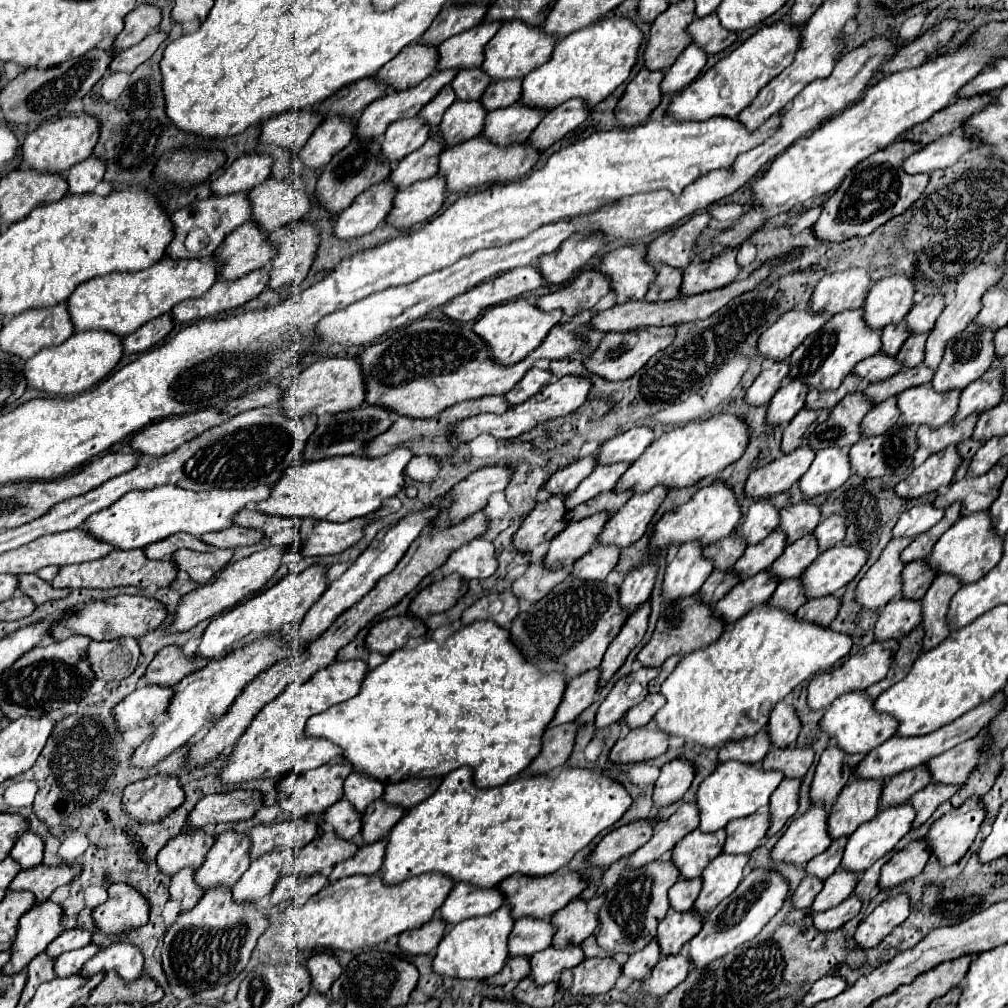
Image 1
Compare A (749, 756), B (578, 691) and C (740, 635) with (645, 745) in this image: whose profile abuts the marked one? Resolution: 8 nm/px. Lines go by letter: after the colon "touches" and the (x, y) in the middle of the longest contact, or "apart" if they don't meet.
A: apart
B: apart
C: touches (662, 730)

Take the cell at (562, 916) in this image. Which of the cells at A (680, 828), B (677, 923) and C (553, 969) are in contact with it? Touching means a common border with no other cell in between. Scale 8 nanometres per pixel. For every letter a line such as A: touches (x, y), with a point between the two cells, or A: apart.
A: apart
B: apart
C: touches (565, 945)

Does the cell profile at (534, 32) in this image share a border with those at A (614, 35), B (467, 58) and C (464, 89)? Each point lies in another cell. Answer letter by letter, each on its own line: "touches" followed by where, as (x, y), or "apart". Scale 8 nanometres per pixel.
A: touches (543, 63)
B: touches (488, 41)
C: touches (486, 72)

